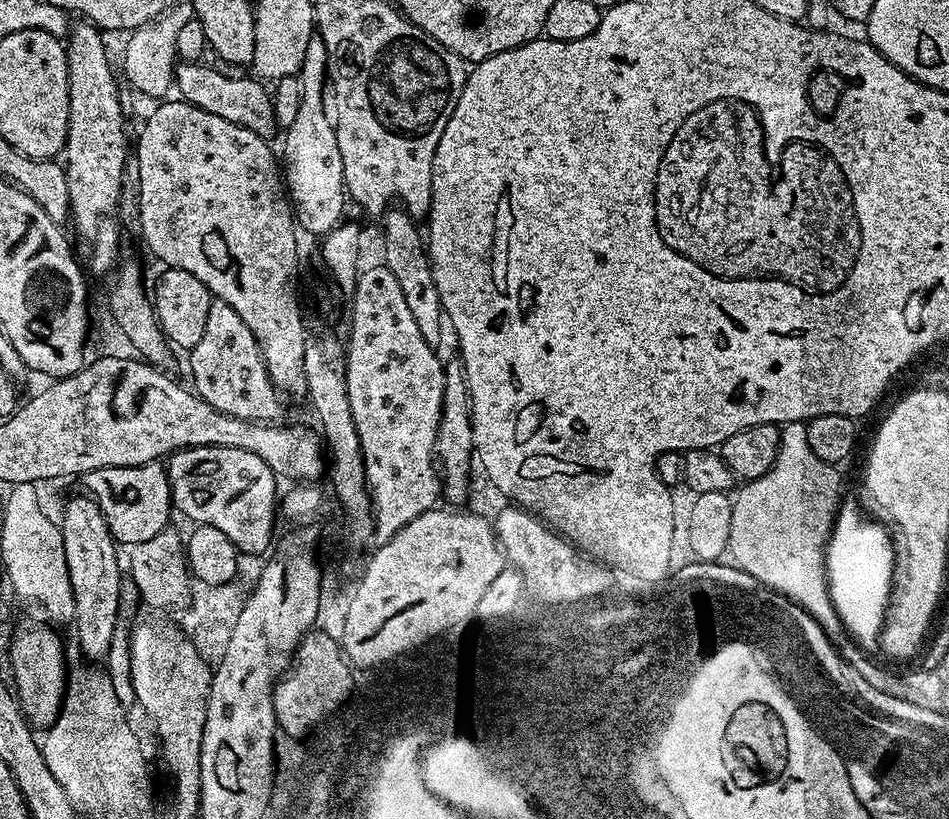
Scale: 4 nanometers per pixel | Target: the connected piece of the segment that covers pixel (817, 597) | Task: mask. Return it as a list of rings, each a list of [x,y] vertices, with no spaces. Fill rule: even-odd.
[[[806,423],[783,425],[780,428],[778,458],[772,468],[762,474],[762,478],[747,481],[735,493],[732,500],[733,524],[726,552],[729,557],[732,555],[730,560],[736,568],[771,586],[785,601],[806,610],[806,614],[810,614],[828,636],[840,637],[844,627],[832,605],[825,576],[825,545],[842,497],[840,476],[836,472],[839,471],[833,465],[822,462],[822,458],[810,450],[810,442],[806,442]]]

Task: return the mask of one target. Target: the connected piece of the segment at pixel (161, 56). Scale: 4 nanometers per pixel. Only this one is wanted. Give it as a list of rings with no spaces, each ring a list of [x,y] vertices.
[[[180,2],[175,8],[167,8],[165,12],[158,14],[158,18],[127,33],[128,41],[124,44],[124,76],[128,79],[129,89],[139,92],[141,97],[149,98],[162,98],[168,94],[168,90],[171,91],[178,63],[175,46],[178,33],[193,18],[191,3]]]

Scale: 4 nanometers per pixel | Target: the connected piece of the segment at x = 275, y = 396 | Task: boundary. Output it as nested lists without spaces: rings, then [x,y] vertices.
[[[213,298],[206,317],[206,330],[198,341],[198,346],[190,350],[192,374],[191,387],[200,399],[206,401],[214,410],[230,414],[234,418],[276,422],[281,419],[281,393],[272,385],[262,350],[250,334],[250,326],[238,318],[234,306]]]

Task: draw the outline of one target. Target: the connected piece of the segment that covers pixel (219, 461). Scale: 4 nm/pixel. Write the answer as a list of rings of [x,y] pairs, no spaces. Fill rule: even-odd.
[[[182,448],[167,457],[166,467],[177,513],[189,516],[197,525],[222,530],[241,553],[269,551],[272,523],[276,516],[278,520],[278,477],[258,454],[237,448]]]

